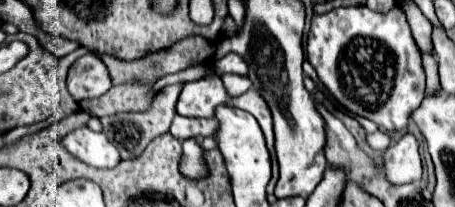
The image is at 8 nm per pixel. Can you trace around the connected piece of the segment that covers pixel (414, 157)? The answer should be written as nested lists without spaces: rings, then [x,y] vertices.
[[[406,132],[394,146],[384,152],[384,172],[392,184],[420,182],[422,164],[418,154],[418,140]]]

